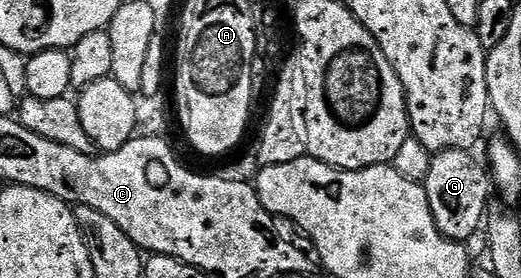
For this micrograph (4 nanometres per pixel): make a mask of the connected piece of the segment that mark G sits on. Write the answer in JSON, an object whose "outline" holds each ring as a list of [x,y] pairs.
{"outline":[[[442,150],[433,157],[430,172],[422,184],[430,200],[430,212],[438,232],[455,242],[465,243],[476,229],[483,227],[490,205],[490,174],[472,159],[467,150]]]}

